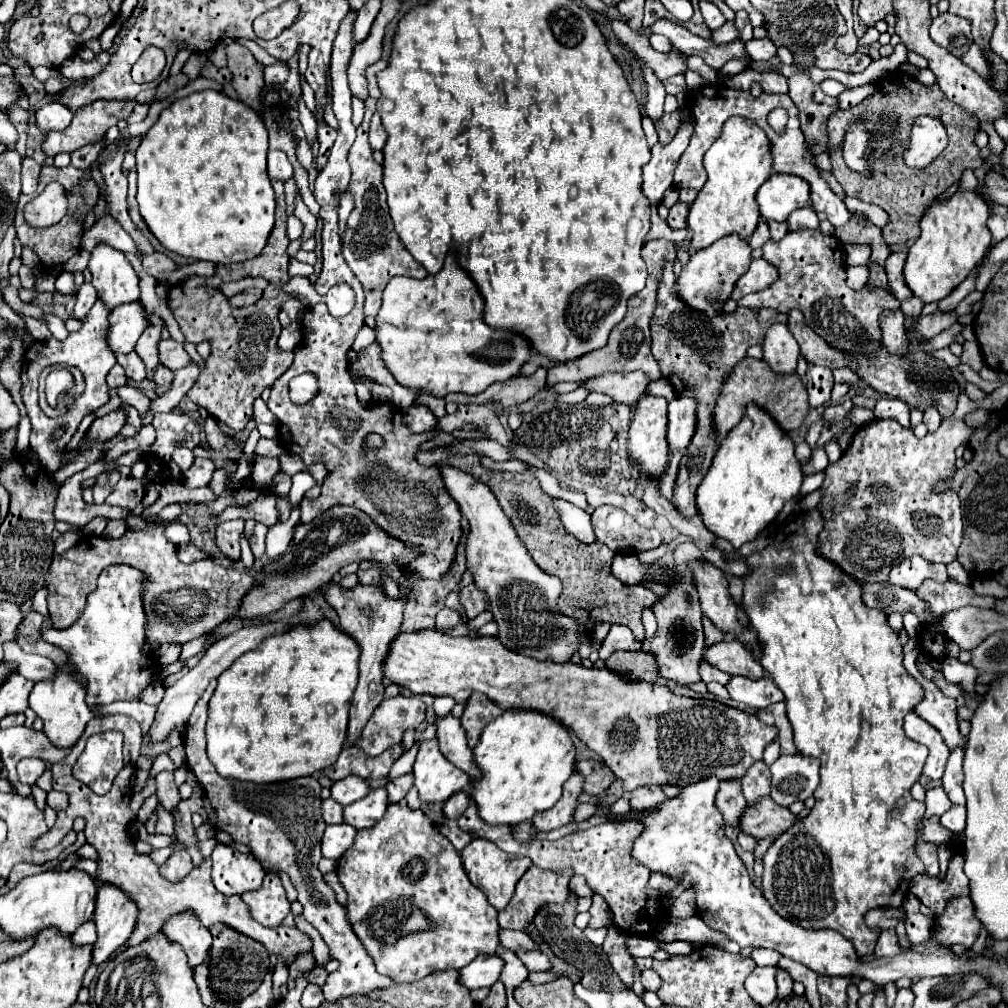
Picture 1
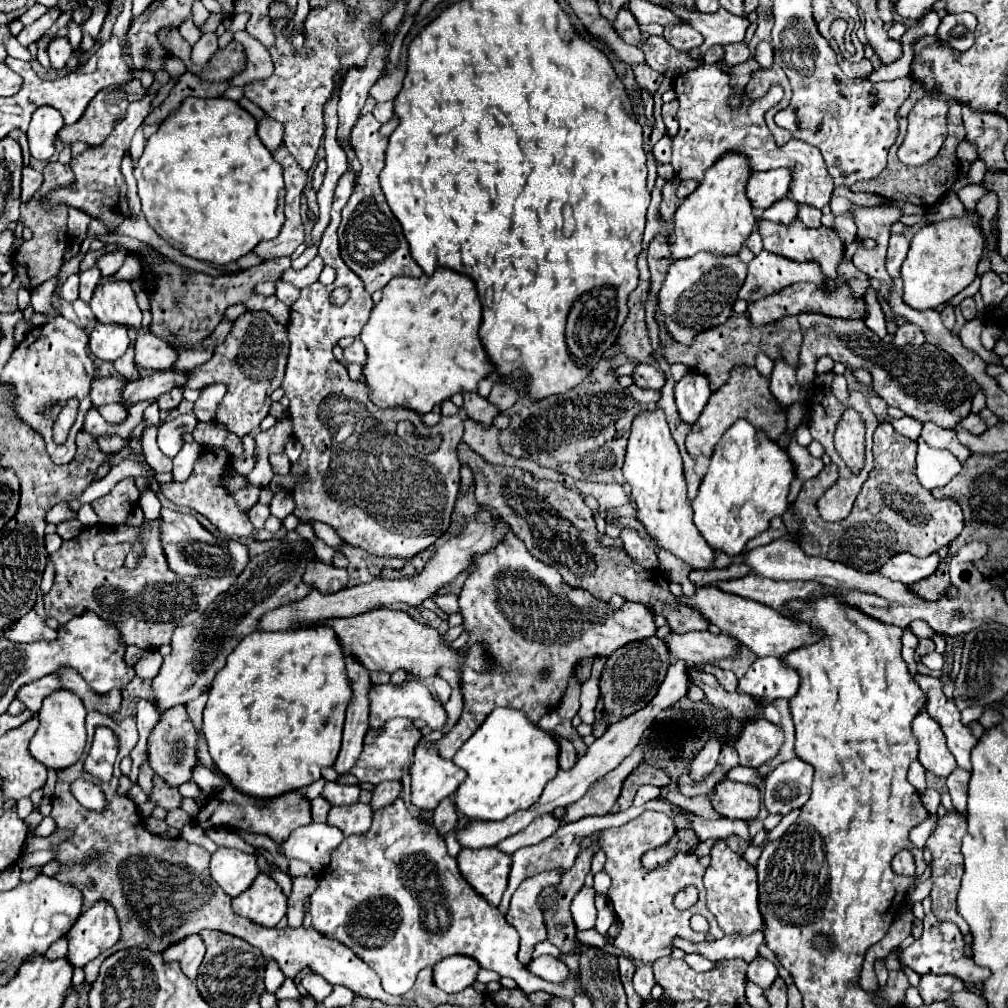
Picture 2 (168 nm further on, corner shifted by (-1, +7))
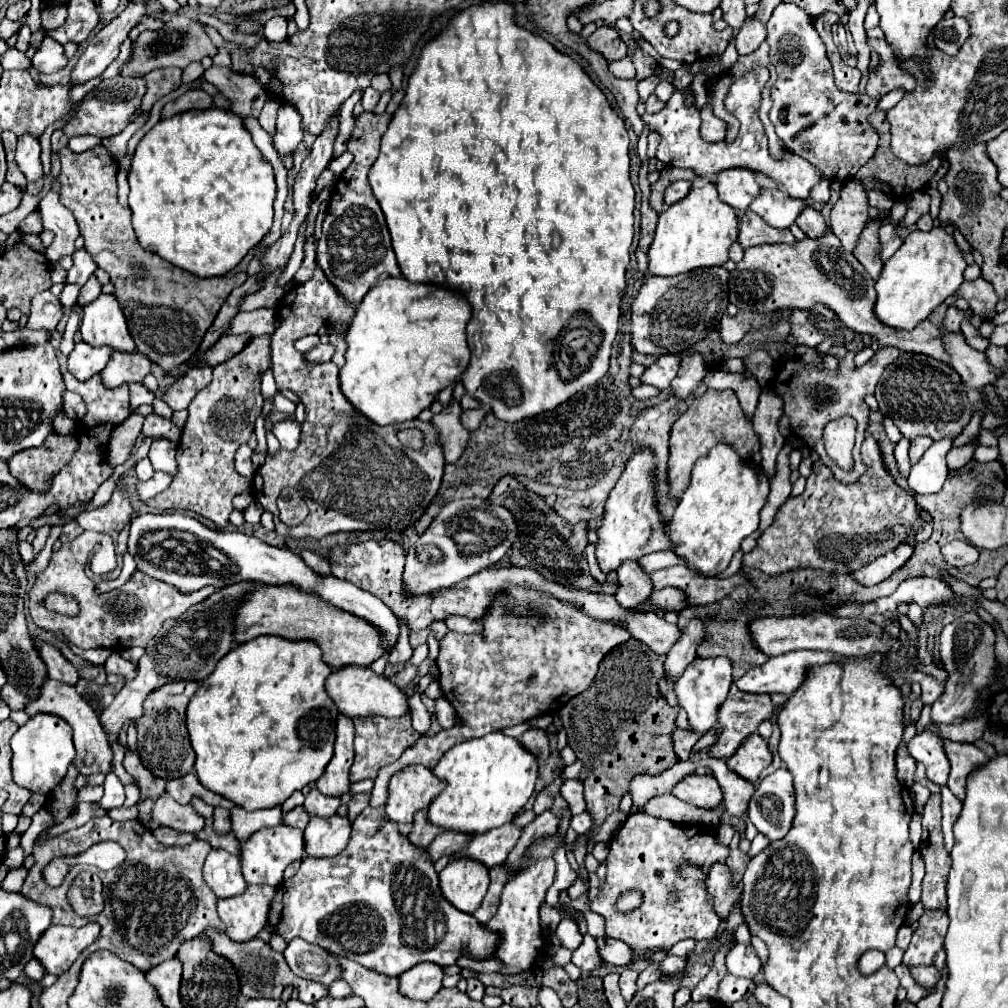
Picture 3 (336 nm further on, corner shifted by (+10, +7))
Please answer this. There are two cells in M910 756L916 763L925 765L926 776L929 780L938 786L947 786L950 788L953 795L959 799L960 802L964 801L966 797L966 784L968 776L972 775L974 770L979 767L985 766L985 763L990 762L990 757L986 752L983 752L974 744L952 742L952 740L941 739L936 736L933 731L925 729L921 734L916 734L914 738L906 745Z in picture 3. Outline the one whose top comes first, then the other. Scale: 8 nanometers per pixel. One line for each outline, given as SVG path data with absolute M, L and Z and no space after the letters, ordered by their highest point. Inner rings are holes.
M925 729L921 734L916 734L906 748L916 763L925 765L926 776L932 783L940 787L947 785L950 762L940 736Z
M942 739L942 741L950 762L950 773L946 786L960 802L963 802L966 797L968 776L972 775L974 770L990 762L990 757L974 744L952 742L947 739Z

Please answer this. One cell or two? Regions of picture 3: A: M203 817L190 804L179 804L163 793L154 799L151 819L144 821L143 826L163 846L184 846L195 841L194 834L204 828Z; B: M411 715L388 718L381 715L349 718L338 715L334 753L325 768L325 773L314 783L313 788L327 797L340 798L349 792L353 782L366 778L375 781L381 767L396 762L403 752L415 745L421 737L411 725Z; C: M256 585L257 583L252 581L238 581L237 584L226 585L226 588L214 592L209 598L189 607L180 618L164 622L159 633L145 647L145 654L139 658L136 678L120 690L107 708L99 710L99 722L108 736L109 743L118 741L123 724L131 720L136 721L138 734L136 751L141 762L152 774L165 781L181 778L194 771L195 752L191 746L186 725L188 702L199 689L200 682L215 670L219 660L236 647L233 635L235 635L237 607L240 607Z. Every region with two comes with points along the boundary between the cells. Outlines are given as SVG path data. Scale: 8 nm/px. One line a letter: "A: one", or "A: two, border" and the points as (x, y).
A: two, border (151, 832), (161, 826), (166, 826), (193, 835)
B: two, border (352, 718), (354, 732), (353, 761), (349, 769), (349, 778), (352, 781)
C: two, border (199, 682), (179, 680), (155, 687), (144, 699), (142, 713), (135, 720)

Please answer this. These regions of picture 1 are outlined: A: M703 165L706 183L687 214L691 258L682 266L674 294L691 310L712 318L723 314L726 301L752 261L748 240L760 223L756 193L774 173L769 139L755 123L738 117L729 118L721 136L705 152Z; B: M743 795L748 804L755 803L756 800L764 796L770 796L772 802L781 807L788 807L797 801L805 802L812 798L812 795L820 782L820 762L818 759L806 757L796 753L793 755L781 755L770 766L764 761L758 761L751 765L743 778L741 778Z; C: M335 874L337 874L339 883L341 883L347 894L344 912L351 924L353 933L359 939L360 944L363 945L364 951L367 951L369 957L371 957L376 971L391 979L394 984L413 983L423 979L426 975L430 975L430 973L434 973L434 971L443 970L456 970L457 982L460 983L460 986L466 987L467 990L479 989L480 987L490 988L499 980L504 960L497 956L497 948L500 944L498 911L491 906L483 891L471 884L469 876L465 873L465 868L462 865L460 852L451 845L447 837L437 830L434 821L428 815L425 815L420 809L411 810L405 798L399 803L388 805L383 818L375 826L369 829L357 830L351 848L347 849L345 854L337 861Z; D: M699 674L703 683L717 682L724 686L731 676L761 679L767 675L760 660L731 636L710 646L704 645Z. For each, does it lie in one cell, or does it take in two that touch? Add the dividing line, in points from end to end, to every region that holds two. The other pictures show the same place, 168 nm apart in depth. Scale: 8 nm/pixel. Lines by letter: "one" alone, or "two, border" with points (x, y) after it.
A: two, border (747, 240), (735, 234), (728, 234), (709, 246), (691, 253)
B: two, border (770, 766), (770, 781), (770, 795)
C: two, border (496, 956), (479, 954), (465, 966), (461, 966), (456, 970)
D: two, border (702, 661), (708, 662), (712, 666), (732, 675)

